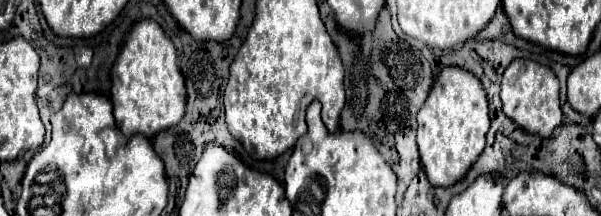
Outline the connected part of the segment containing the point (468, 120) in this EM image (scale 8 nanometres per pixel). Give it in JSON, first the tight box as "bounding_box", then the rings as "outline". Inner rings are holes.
{"bounding_box":[418,68,488,188],"outline":[[[444,68],[418,112],[418,150],[428,182],[448,188],[462,180],[482,154],[488,128],[488,100],[480,80],[462,68]]]}

